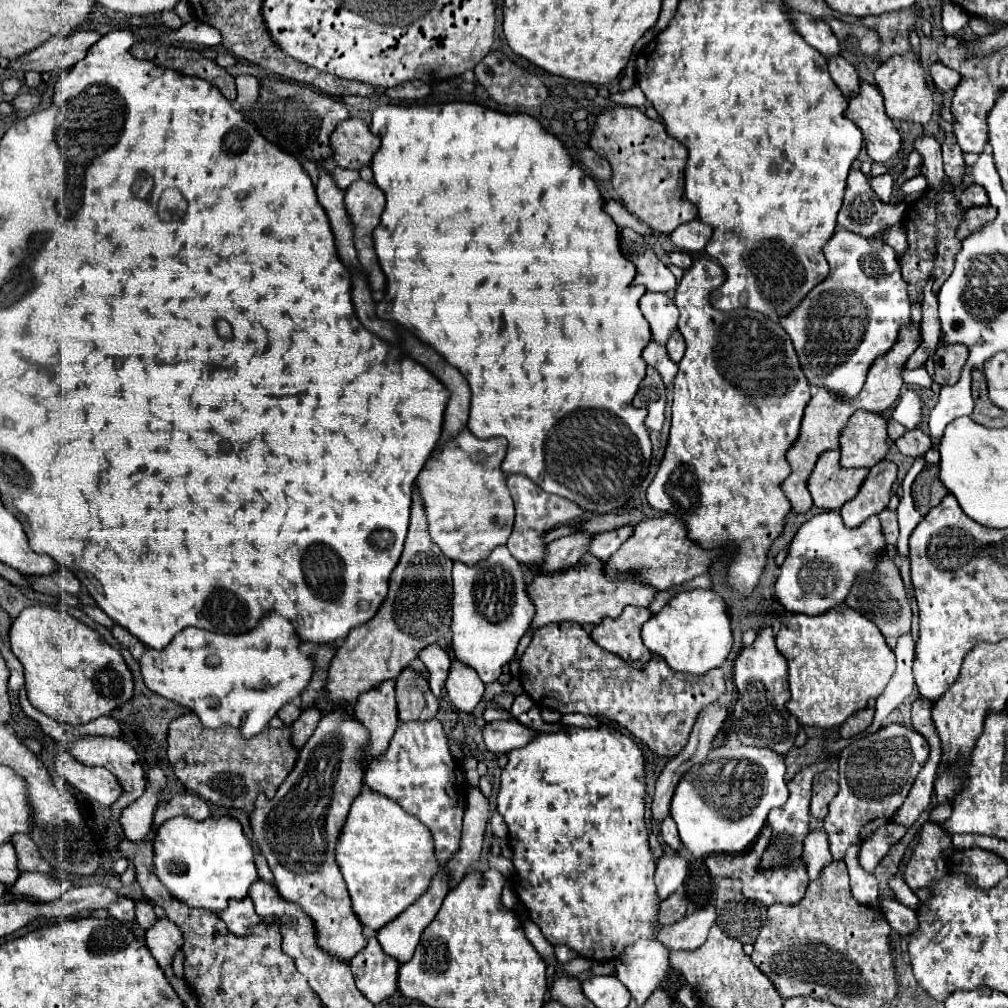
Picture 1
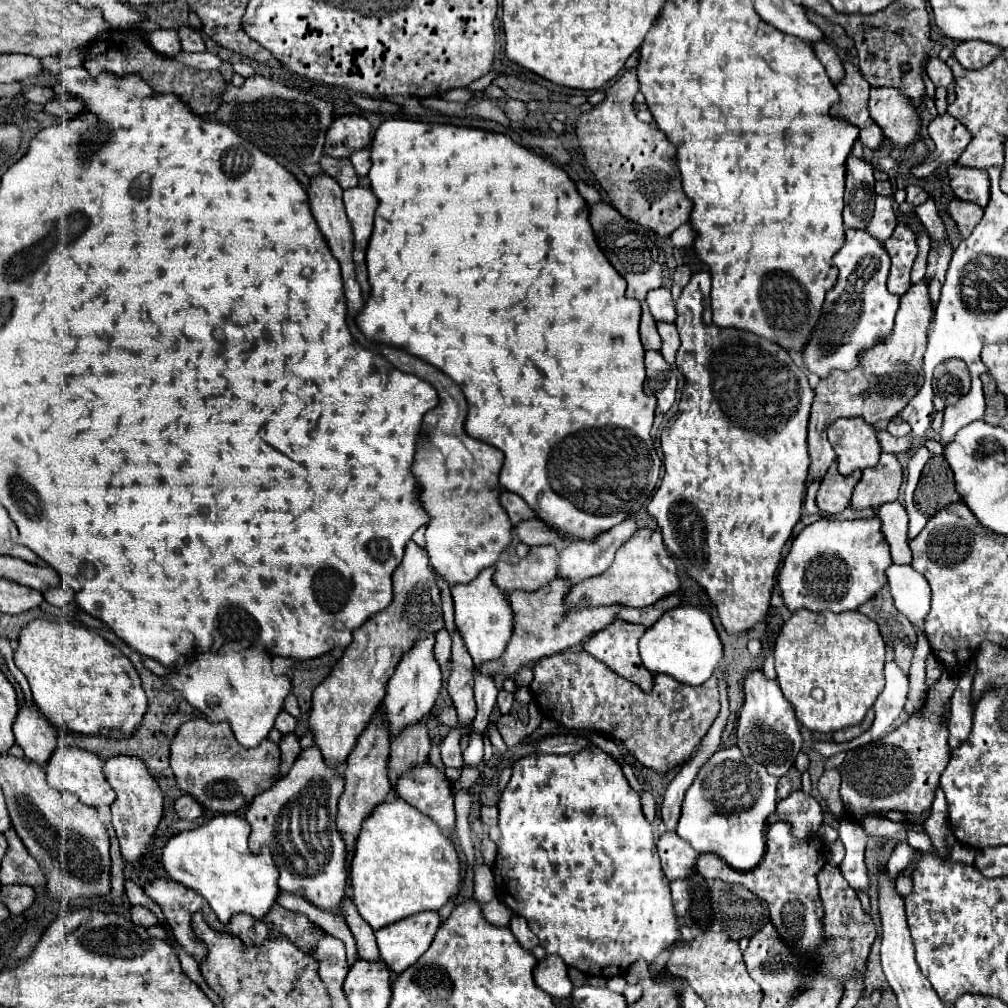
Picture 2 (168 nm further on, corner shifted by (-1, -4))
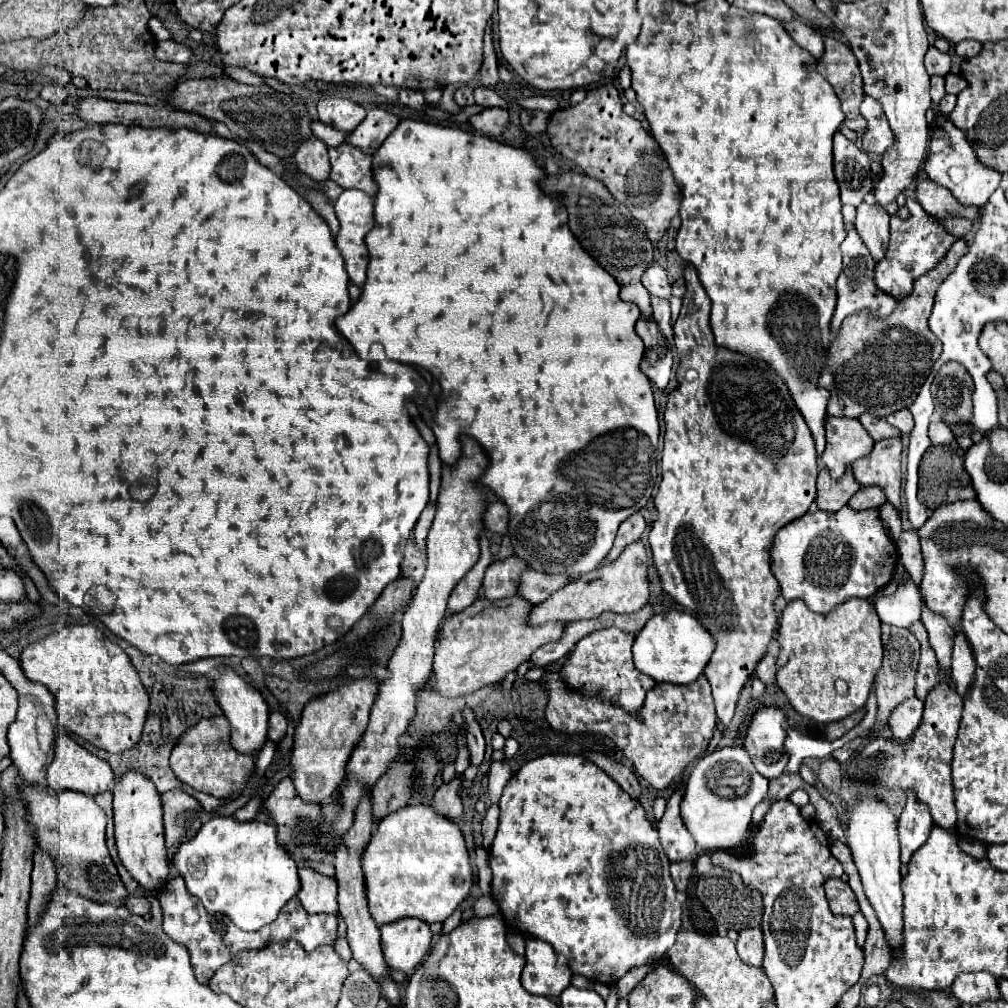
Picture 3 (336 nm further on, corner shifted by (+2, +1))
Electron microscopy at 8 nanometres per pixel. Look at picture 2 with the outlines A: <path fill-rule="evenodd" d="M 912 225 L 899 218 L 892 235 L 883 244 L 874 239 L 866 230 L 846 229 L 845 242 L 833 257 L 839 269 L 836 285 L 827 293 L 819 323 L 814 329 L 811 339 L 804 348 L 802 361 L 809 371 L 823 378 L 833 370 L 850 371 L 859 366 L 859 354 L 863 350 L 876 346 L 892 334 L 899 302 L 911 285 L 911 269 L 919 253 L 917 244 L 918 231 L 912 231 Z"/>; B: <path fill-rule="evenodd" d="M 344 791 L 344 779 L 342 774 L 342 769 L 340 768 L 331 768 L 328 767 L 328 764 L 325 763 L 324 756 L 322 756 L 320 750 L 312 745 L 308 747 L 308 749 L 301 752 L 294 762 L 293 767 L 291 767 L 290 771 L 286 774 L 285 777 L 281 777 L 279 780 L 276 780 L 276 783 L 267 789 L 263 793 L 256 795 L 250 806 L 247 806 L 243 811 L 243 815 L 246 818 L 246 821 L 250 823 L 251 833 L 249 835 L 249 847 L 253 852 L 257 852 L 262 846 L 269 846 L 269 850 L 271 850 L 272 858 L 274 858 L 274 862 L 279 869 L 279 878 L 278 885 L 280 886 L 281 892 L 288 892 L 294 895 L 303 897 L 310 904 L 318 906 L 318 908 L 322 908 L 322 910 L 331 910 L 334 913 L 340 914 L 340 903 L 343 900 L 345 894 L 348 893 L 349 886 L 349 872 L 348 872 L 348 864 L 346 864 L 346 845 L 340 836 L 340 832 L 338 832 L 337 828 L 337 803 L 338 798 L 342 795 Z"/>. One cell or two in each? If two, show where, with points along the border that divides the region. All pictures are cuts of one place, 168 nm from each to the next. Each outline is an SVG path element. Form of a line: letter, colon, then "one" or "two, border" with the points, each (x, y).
A: two, border (884, 244), (883, 246), (890, 261), (886, 287), (900, 298)
B: one

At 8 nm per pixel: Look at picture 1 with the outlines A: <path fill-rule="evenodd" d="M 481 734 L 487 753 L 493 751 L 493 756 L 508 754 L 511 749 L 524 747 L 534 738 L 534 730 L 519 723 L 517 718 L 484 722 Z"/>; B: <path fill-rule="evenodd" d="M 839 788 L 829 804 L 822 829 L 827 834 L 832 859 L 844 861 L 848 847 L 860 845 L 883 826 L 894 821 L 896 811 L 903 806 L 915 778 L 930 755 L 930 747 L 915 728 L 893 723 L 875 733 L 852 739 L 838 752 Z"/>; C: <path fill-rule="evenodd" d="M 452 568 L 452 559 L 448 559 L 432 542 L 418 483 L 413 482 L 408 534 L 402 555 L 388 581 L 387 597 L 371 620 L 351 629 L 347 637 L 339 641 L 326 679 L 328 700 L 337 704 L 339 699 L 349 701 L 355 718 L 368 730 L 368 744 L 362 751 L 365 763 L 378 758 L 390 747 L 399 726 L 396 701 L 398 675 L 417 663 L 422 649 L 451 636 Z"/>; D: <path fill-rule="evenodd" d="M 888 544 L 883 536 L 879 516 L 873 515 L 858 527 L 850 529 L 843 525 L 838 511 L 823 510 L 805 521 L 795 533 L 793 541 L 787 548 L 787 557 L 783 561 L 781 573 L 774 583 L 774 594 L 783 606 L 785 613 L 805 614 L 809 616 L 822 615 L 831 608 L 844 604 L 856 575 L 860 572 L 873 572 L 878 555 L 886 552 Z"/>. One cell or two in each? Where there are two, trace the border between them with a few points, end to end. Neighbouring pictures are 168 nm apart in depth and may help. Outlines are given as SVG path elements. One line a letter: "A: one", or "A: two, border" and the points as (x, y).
A: one
B: one
C: two, border (395, 680), (387, 679), (381, 681), (376, 686), (362, 693), (350, 705)
D: one

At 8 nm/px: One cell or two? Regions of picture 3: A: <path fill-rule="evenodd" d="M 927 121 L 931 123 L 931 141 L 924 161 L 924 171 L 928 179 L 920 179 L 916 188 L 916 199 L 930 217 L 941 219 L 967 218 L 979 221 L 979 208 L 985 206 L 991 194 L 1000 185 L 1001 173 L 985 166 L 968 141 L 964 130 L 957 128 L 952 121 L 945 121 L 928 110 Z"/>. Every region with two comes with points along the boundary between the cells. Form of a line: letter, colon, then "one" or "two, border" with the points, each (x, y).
A: two, border (927, 179), (931, 179), (945, 187), (964, 205), (972, 205), (978, 208)

